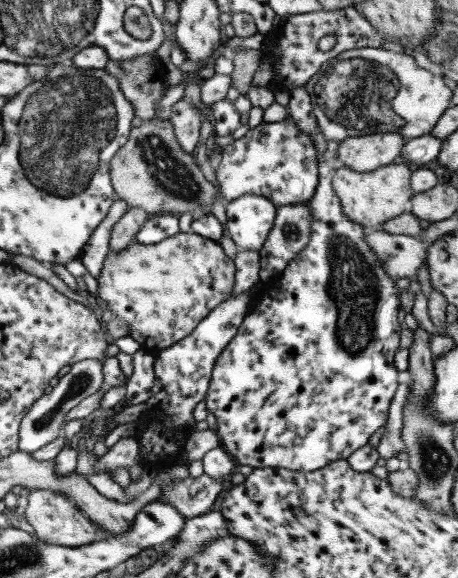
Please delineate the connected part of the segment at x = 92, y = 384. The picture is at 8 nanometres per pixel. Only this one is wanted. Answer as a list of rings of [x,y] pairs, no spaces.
[[[83,359],[75,361],[70,370],[61,378],[52,382],[52,390],[43,394],[21,418],[18,431],[18,450],[25,453],[33,453],[45,445],[52,443],[57,437],[63,436],[63,419],[85,397],[99,390],[103,385],[102,362],[97,359]]]

